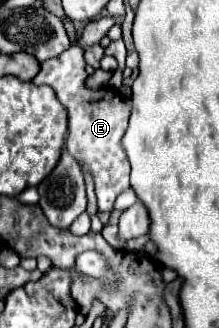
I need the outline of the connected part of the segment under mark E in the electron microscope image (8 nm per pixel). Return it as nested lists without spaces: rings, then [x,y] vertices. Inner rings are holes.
[[[70,46],[56,58],[50,58],[40,64],[40,72],[32,80],[34,84],[48,84],[56,90],[58,100],[68,108],[70,114],[70,134],[66,140],[66,150],[86,166],[94,178],[98,210],[112,212],[116,196],[128,186],[130,164],[120,146],[120,140],[128,128],[130,118],[130,102],[114,88],[104,86],[98,90],[90,90],[86,86],[86,62],[80,46]]]

